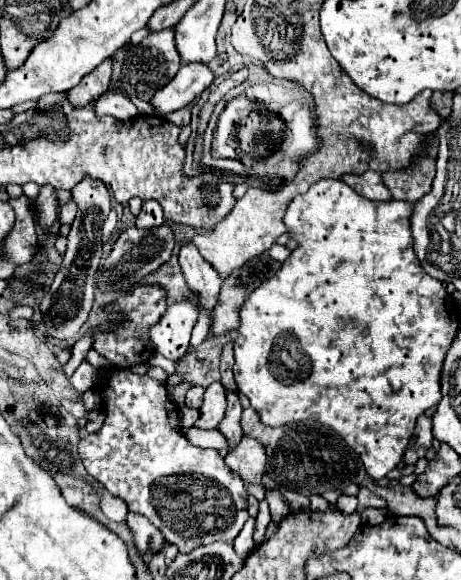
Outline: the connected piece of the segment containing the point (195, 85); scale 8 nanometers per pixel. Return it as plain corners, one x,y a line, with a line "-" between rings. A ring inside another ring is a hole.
183,64
177,76
165,88
161,88
149,102
153,104
155,114
167,116
175,110
185,108
189,102
201,96
201,92
213,80
215,76
205,64

